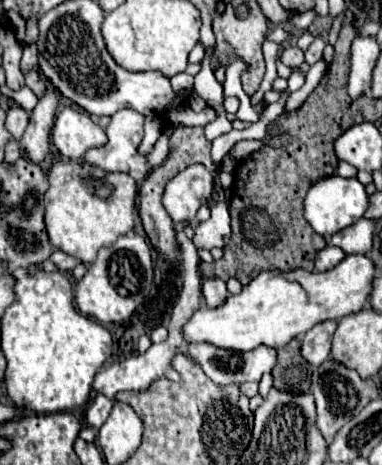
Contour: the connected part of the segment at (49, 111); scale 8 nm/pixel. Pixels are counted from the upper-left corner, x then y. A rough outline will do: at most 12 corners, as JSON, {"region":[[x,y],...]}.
{"region":[[48,86],[30,114],[20,148],[32,162],[48,154],[58,92]]}

